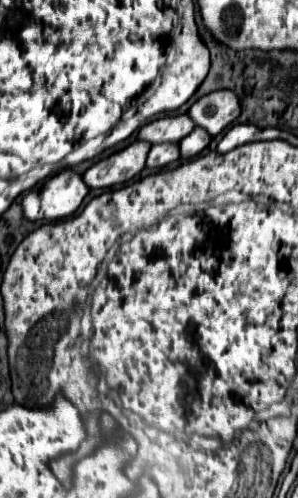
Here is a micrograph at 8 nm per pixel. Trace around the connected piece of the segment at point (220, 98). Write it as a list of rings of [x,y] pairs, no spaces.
[[[218,90],[206,94],[200,100],[196,100],[188,110],[192,122],[204,128],[210,136],[222,132],[228,124],[232,124],[238,118],[238,114],[240,114],[240,102],[236,94],[232,94],[230,90]]]

